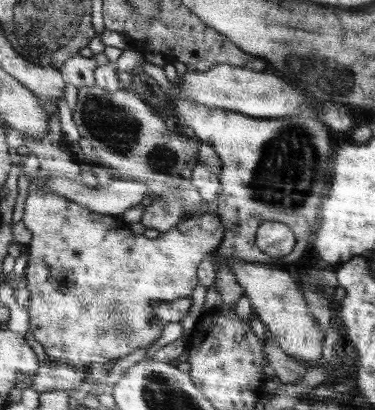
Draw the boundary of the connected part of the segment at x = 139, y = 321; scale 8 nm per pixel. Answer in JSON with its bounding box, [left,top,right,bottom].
[22,174,225,373]

